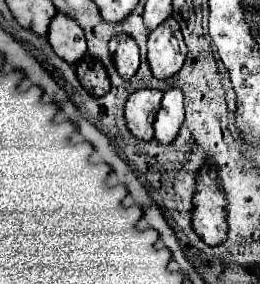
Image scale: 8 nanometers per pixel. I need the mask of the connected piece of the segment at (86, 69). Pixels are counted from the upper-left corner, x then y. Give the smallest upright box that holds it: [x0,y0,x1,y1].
[77,55,111,97]

